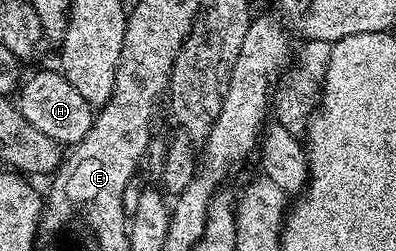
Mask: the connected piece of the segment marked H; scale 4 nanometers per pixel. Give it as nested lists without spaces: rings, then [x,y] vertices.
[[[42,70],[32,75],[27,82],[25,79],[17,91],[16,105],[32,128],[44,132],[44,136],[52,136],[52,140],[69,148],[88,136],[88,128],[92,128],[96,110],[88,104],[88,100],[84,100],[84,96],[80,96],[80,92],[76,92],[76,88],[72,88],[65,74],[54,70]]]

